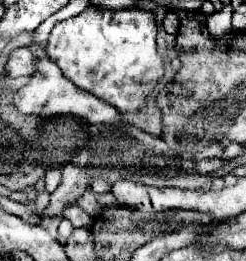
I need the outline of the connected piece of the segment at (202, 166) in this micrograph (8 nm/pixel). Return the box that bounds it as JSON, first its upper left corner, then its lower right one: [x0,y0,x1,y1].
[194,158,223,173]

